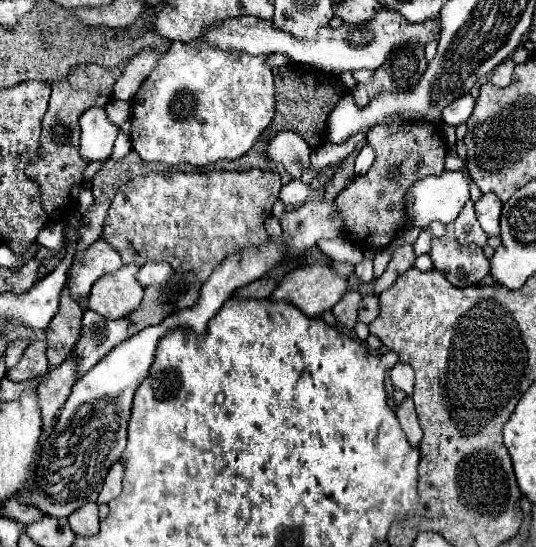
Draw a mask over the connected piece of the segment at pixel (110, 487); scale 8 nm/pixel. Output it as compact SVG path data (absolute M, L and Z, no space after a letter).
M116 461L110 467L108 475L106 475L104 489L102 489L100 497L98 497L98 503L100 505L102 503L110 503L112 499L116 499L120 495L120 491L122 491L122 477L124 477L124 465L122 465L122 461Z

